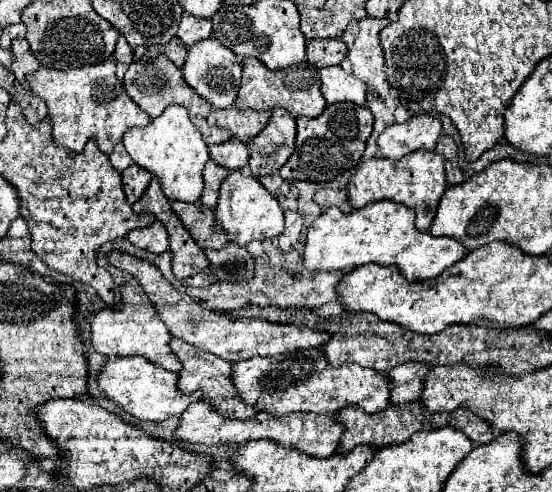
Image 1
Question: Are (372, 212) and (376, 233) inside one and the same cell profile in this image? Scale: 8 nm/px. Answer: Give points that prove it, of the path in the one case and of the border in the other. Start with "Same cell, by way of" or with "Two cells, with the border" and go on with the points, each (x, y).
Same cell, by way of (381, 221)

